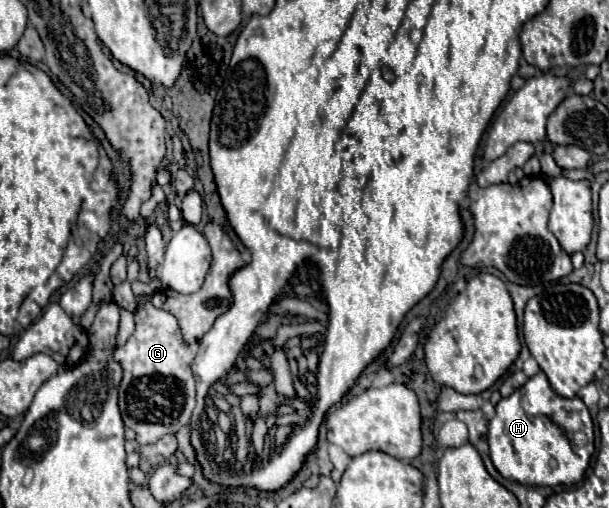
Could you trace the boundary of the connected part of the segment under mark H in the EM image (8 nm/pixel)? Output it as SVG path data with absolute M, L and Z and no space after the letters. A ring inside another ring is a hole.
M539 372L497 404L497 414L489 420L491 460L503 478L525 486L577 484L593 454L591 426L590 412L583 400L559 396L547 376ZM559 444L563 444L563 448Z

